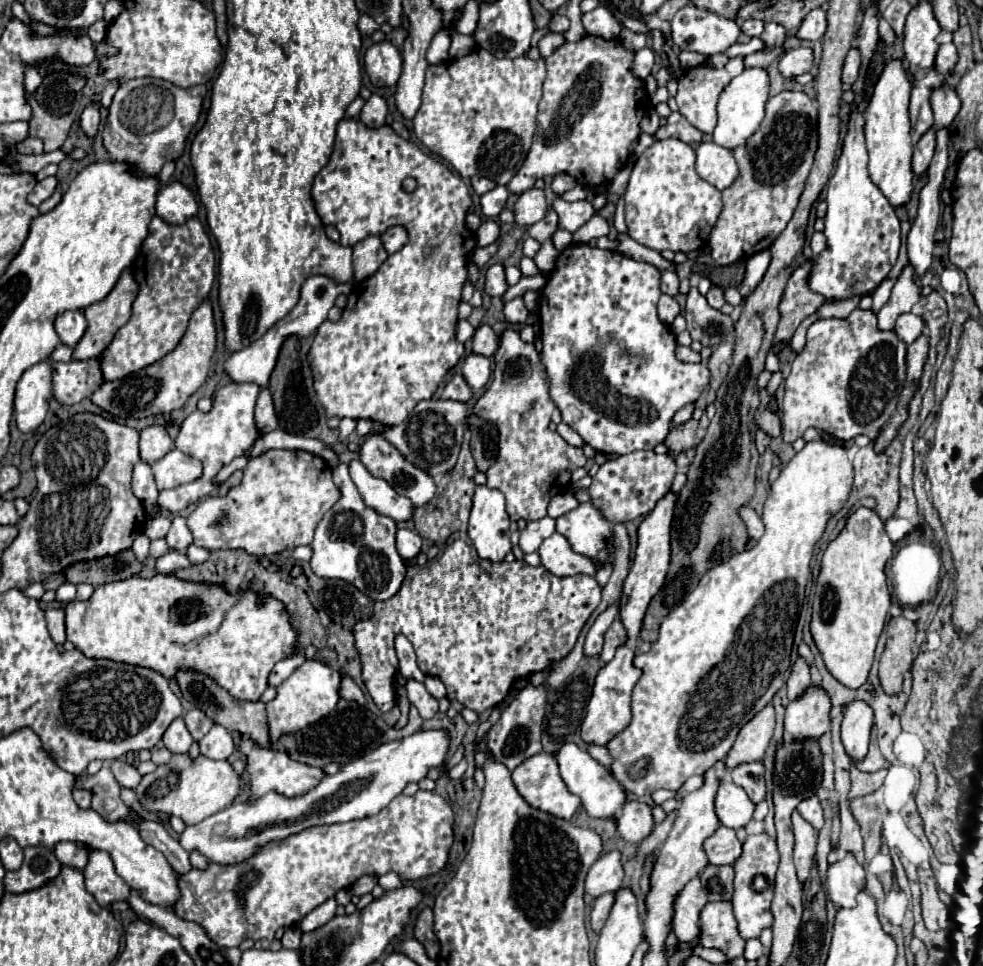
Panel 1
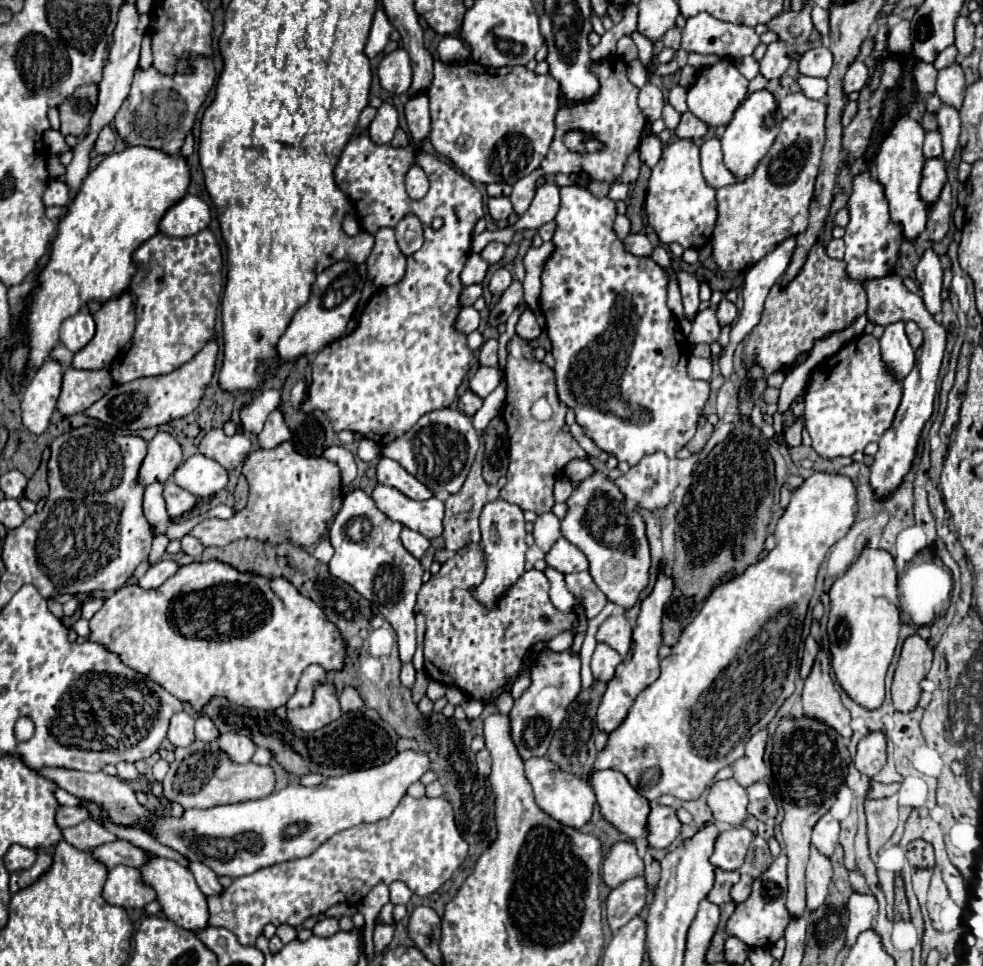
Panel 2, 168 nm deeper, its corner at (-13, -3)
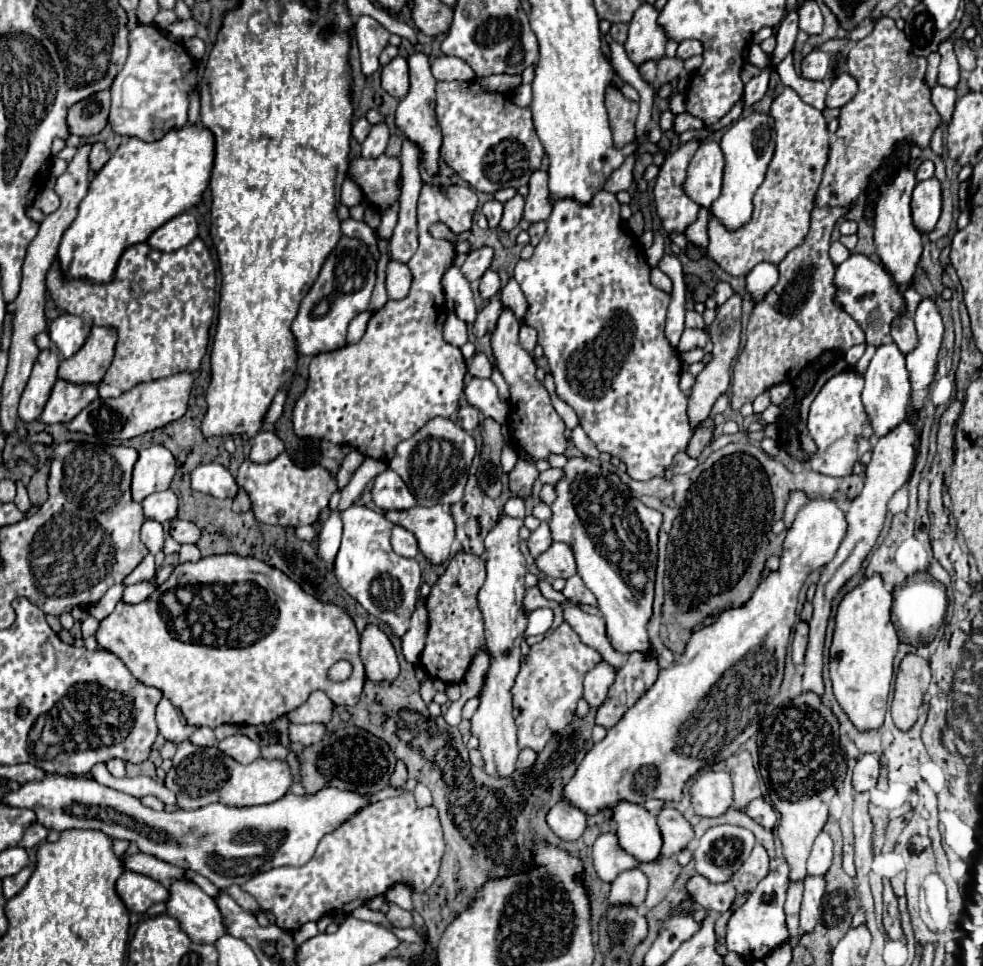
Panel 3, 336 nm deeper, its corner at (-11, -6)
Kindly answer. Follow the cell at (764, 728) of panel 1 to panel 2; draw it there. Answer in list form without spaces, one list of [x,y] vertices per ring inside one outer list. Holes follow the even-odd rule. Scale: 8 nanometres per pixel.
[[[766,729],[758,731],[746,747],[744,757],[740,757],[736,763],[732,763],[734,769],[734,779],[742,785],[748,787],[756,781],[762,781],[766,775],[766,765],[764,765],[764,749],[766,749],[768,733]]]

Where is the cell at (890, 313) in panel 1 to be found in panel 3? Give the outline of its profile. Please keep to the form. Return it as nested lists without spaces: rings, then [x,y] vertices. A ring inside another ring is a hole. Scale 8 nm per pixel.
[[[894,342],[878,346],[864,374],[864,380],[866,380],[866,386],[862,390],[862,402],[864,402],[866,414],[872,422],[874,434],[884,436],[906,418],[906,408],[910,404],[910,372],[906,370],[906,356],[898,350]]]

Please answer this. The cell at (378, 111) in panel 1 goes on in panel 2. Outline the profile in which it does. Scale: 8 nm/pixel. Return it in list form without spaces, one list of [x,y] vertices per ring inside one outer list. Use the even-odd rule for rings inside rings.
[[[382,103],[382,107],[378,109],[374,121],[368,127],[368,135],[374,143],[384,145],[390,143],[394,137],[394,131],[398,127],[398,113],[390,103]]]

